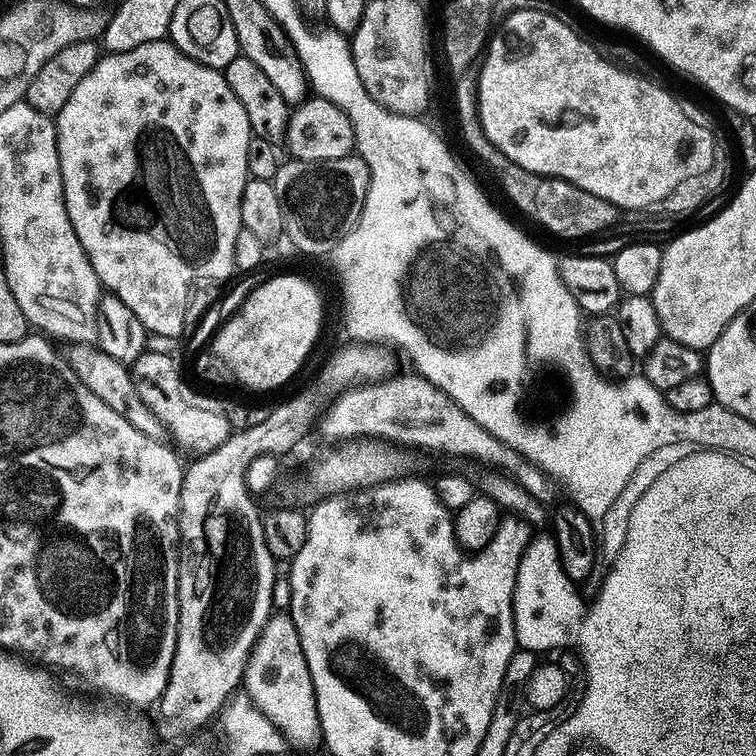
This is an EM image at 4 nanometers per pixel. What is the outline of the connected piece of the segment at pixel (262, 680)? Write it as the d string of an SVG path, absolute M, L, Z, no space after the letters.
M273 613L264 624L259 638L252 647L242 681L244 690L250 694L249 701L280 732L287 743L292 741L292 732L302 738L300 722L306 716L306 692L308 704L317 710L316 695L313 692L313 679L310 678L309 664L302 652L301 639L289 613Z

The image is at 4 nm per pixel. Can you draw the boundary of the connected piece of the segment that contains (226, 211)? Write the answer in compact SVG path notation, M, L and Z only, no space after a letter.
M171 39L146 42L146 46L134 46L134 50L125 52L108 52L101 55L92 69L74 86L74 94L62 110L56 113L56 149L62 170L64 183L64 201L70 222L74 226L74 234L78 234L78 242L82 242L82 250L86 250L86 258L96 271L101 285L111 295L122 298L134 314L138 314L138 322L149 333L156 336L182 337L183 319L186 315L190 286L196 278L218 278L227 281L228 275L236 272L234 262L234 242L238 238L242 218L242 190L249 180L246 154L253 140L250 118L246 118L246 110L242 102L238 102L238 94L230 90L223 71L211 68L194 58L190 58Z

